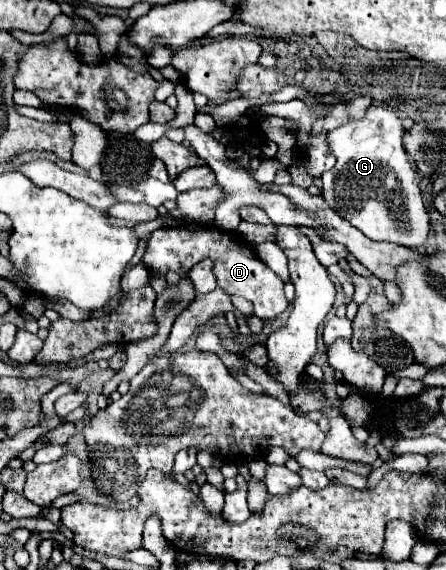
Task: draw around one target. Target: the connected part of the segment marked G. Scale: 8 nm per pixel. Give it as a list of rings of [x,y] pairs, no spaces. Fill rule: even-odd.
[[[371,105],[363,119],[329,133],[329,147],[337,157],[333,169],[321,177],[321,195],[345,221],[373,241],[421,247],[429,235],[429,215],[421,201],[417,173],[403,147],[403,125],[397,111]]]

